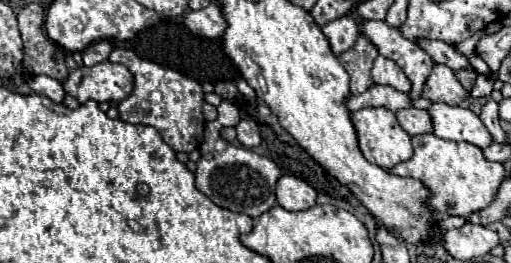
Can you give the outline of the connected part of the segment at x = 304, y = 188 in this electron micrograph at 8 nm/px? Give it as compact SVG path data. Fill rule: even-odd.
M281 176L277 182L277 202L285 210L307 210L315 206L317 192L295 176Z

